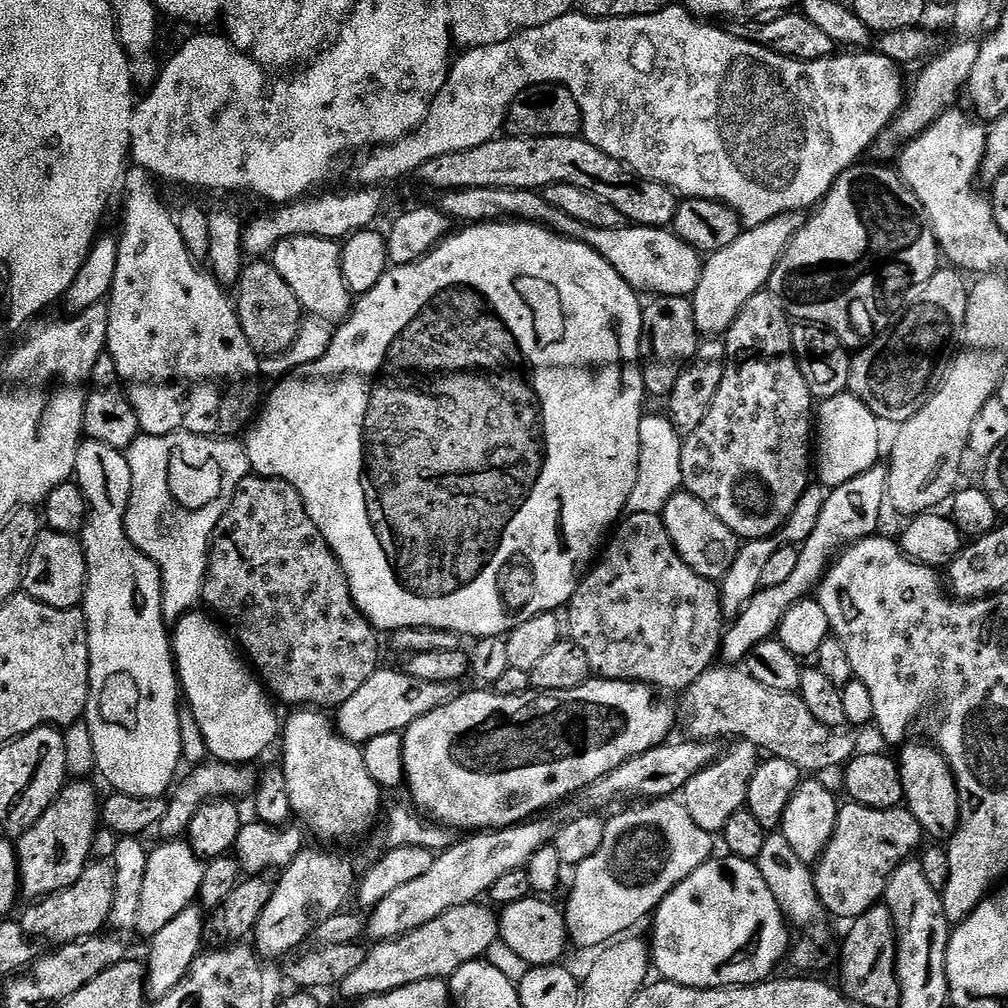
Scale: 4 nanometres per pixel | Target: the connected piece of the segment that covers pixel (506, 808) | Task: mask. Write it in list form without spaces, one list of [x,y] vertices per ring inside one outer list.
[[[590,678],[582,686],[574,690],[554,690],[553,692],[537,692],[530,690],[521,696],[506,696],[492,692],[464,692],[453,695],[451,700],[446,701],[442,706],[430,710],[418,722],[404,729],[404,780],[406,788],[412,791],[411,803],[429,821],[435,822],[449,830],[456,828],[468,828],[464,830],[491,830],[494,828],[509,828],[515,824],[523,824],[525,820],[539,817],[547,808],[555,806],[559,800],[572,796],[575,792],[583,793],[591,784],[598,782],[606,774],[610,774],[622,762],[634,758],[651,748],[657,748],[660,744],[669,739],[672,727],[678,720],[678,708],[668,700],[659,700],[657,693],[649,685],[637,684],[630,680],[602,680]]]

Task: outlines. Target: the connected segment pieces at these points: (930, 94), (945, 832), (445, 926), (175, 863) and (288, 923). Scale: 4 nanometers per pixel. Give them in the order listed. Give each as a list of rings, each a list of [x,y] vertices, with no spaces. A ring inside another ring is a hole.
[[[956,40],[941,56],[933,55],[927,61],[928,65],[920,72],[916,85],[911,85],[906,96],[906,103],[900,109],[892,123],[878,134],[878,138],[872,143],[870,156],[876,162],[892,162],[897,159],[903,145],[909,140],[921,136],[931,124],[934,124],[939,116],[949,111],[956,99],[961,99],[962,93],[967,89],[970,70],[974,70],[974,62],[978,62],[981,41]],[[932,60],[932,61],[931,61]],[[873,156],[873,157],[872,157]],[[892,160],[892,161],[888,161]]]
[[[905,743],[899,749],[900,756],[898,755],[904,787],[903,803],[920,823],[920,831],[925,837],[933,836],[936,839],[933,841],[947,842],[952,839],[960,821],[960,798],[956,794],[956,780],[952,777],[952,771],[948,769],[944,757],[931,743],[912,743]]]
[[[477,902],[446,910],[434,922],[426,922],[426,926],[418,926],[418,930],[410,930],[397,940],[373,943],[365,962],[340,983],[338,992],[348,1000],[363,1002],[369,996],[381,996],[414,982],[452,977],[460,966],[487,957],[490,946],[498,942],[500,922],[491,907],[482,905]]]
[[[184,842],[180,849],[176,846],[164,846],[160,857],[155,857],[154,863],[145,874],[144,885],[141,886],[140,913],[135,927],[145,938],[151,938],[162,930],[182,910],[193,907],[194,901],[201,895],[201,884],[204,880],[205,869],[200,868],[201,857],[197,856],[192,845]],[[194,899],[195,900],[192,900]]]
[[[305,847],[279,874],[273,896],[262,910],[254,929],[254,947],[261,957],[284,956],[295,953],[304,939],[311,937],[326,918],[334,918],[345,911],[348,895],[353,895],[358,876],[352,873],[352,864],[336,850],[319,852]]]

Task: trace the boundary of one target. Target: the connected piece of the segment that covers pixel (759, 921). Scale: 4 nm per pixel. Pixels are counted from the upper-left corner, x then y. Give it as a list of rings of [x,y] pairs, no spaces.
[[[724,854],[724,857],[713,858],[707,860],[702,866],[698,866],[698,870],[694,870],[694,874],[690,874],[680,883],[677,888],[673,888],[669,892],[661,904],[656,908],[654,915],[651,917],[652,936],[650,935],[650,960],[661,973],[663,979],[668,980],[672,984],[681,984],[687,988],[735,988],[737,986],[747,986],[750,984],[763,984],[765,980],[773,975],[772,972],[780,964],[780,959],[787,957],[790,952],[790,939],[788,940],[789,925],[786,923],[786,917],[782,909],[778,906],[778,902],[774,898],[774,894],[770,894],[770,886],[766,886],[766,878],[762,878],[760,869],[756,867],[751,860],[743,860],[731,854]]]

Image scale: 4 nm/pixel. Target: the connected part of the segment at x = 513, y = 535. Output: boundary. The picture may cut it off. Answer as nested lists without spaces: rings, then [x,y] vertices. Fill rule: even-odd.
[[[497,219],[493,223],[476,224],[473,228],[462,229],[461,232],[453,231],[431,254],[423,256],[418,262],[406,266],[389,267],[378,282],[378,286],[374,286],[374,290],[363,293],[355,301],[348,319],[333,331],[332,341],[324,356],[320,360],[310,361],[310,363],[287,373],[275,385],[277,388],[269,396],[267,393],[262,404],[262,411],[255,417],[254,423],[247,429],[242,440],[248,455],[249,469],[255,475],[285,480],[296,487],[298,494],[304,499],[304,505],[308,508],[314,526],[318,526],[325,542],[332,547],[332,552],[336,555],[340,567],[344,569],[344,575],[348,577],[348,585],[352,591],[352,600],[355,601],[357,608],[364,613],[373,628],[377,630],[385,628],[385,633],[388,634],[396,632],[400,628],[436,628],[440,632],[455,632],[460,638],[465,638],[465,636],[474,636],[473,638],[503,637],[515,630],[522,622],[526,622],[538,614],[563,609],[575,594],[576,585],[580,583],[582,573],[593,563],[602,541],[609,535],[613,525],[625,515],[628,508],[627,499],[630,498],[635,480],[638,478],[639,422],[646,412],[644,409],[644,400],[646,401],[644,375],[640,369],[640,335],[644,332],[642,326],[644,309],[642,300],[639,300],[641,297],[623,280],[622,275],[614,270],[614,266],[590,246],[584,245],[578,240],[569,240],[560,236],[543,224],[516,219]]]

